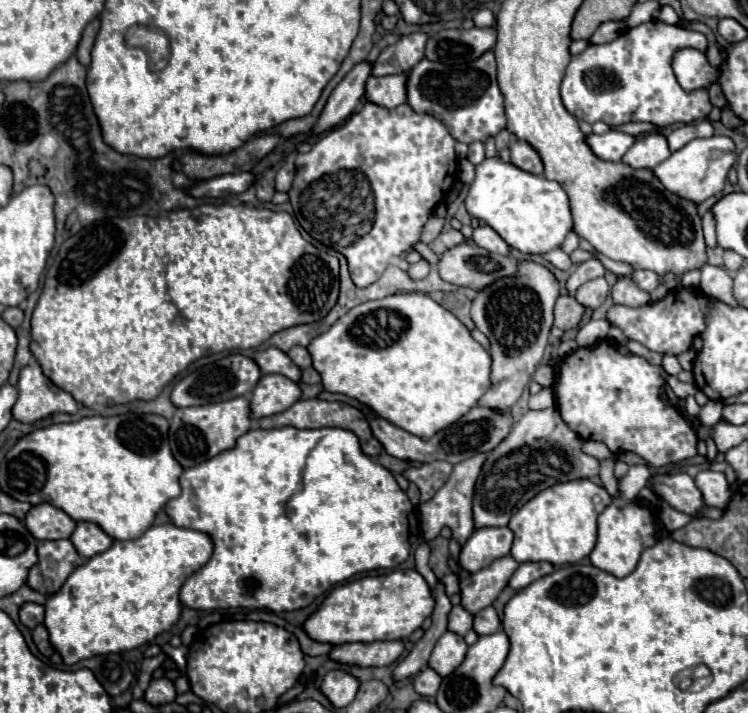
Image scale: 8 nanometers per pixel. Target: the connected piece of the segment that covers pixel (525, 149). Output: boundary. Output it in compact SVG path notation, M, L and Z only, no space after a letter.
M516 140L510 144L510 162L514 162L518 168L526 170L526 172L532 172L532 174L538 174L542 176L544 172L544 166L542 166L542 160L538 156L538 152L528 144L528 142L522 142L522 140Z

